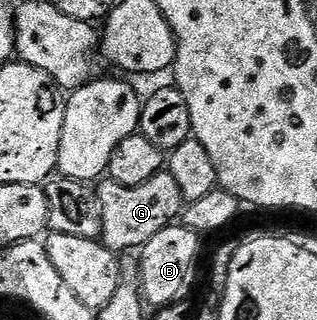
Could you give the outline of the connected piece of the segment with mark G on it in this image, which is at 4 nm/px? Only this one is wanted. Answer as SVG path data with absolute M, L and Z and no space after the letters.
M169 170L158 172L140 186L120 186L120 182L103 179L97 185L96 195L102 217L102 245L119 254L130 254L133 248L141 250L160 230L175 223L184 211L180 182L172 178Z

